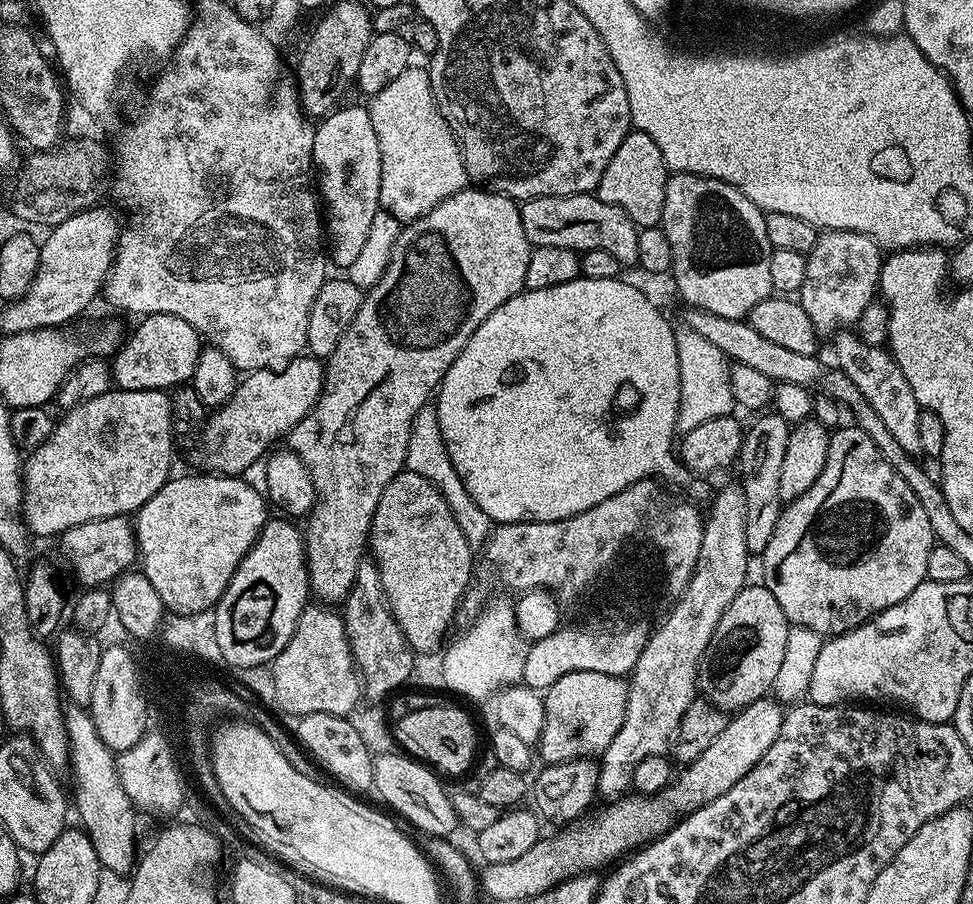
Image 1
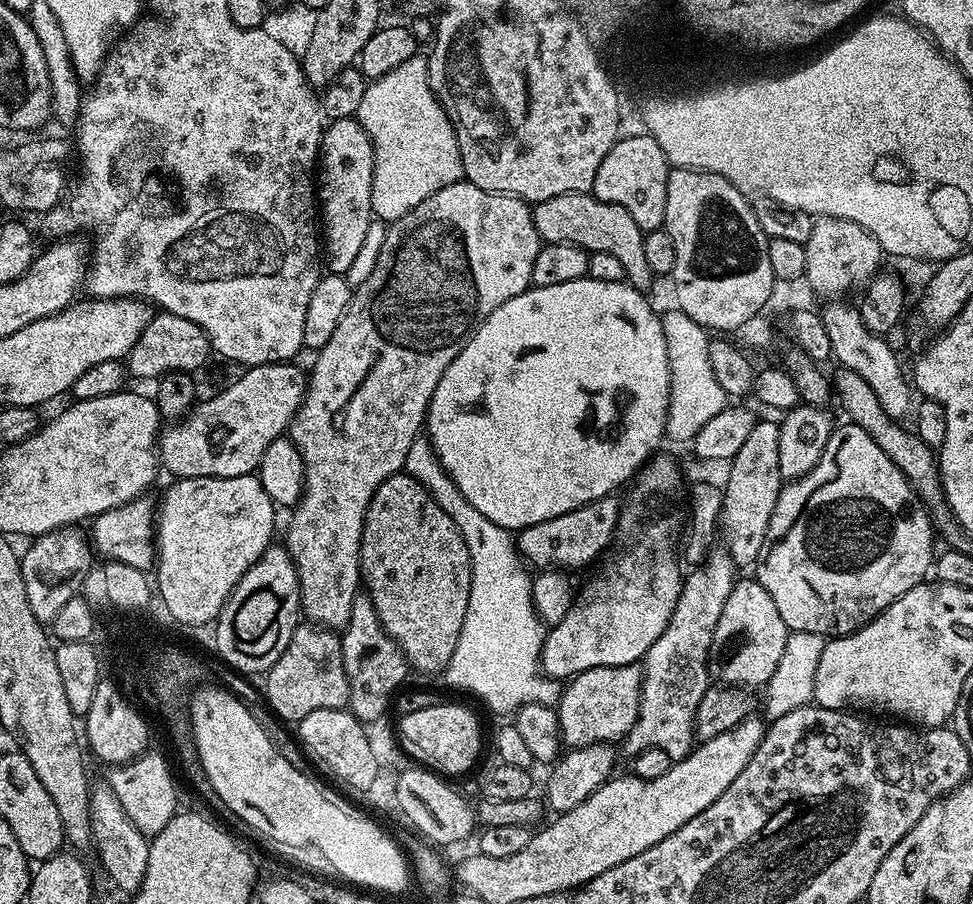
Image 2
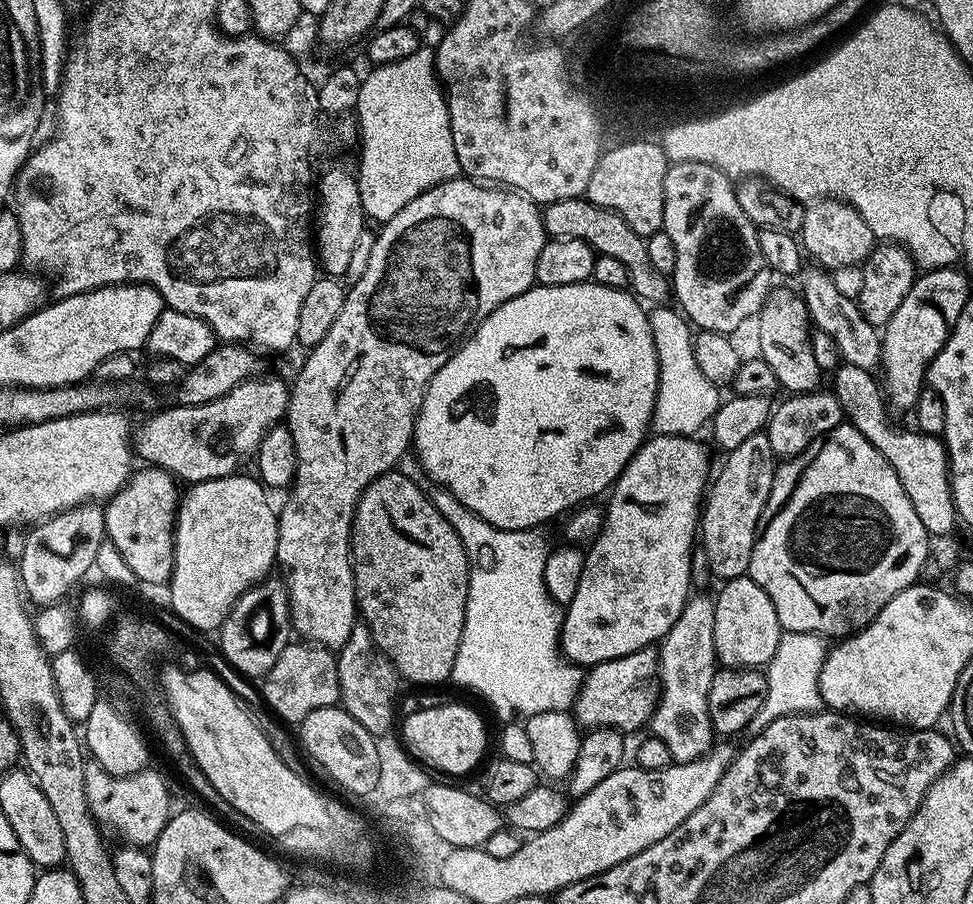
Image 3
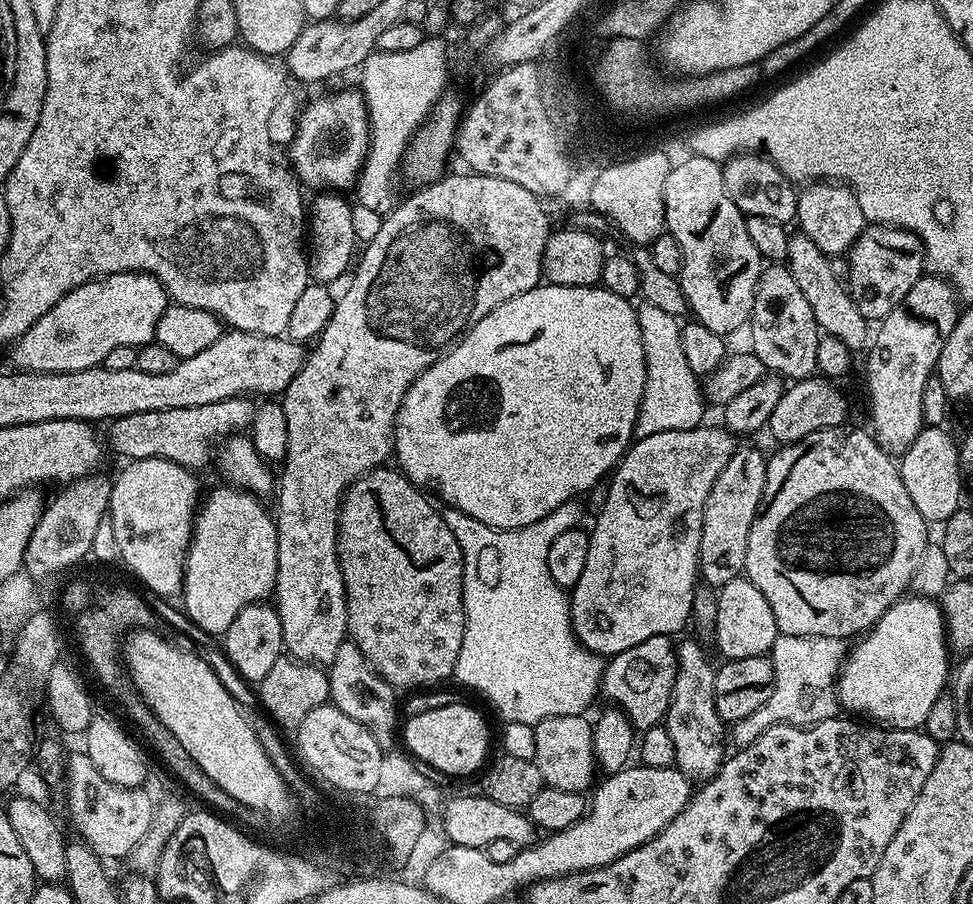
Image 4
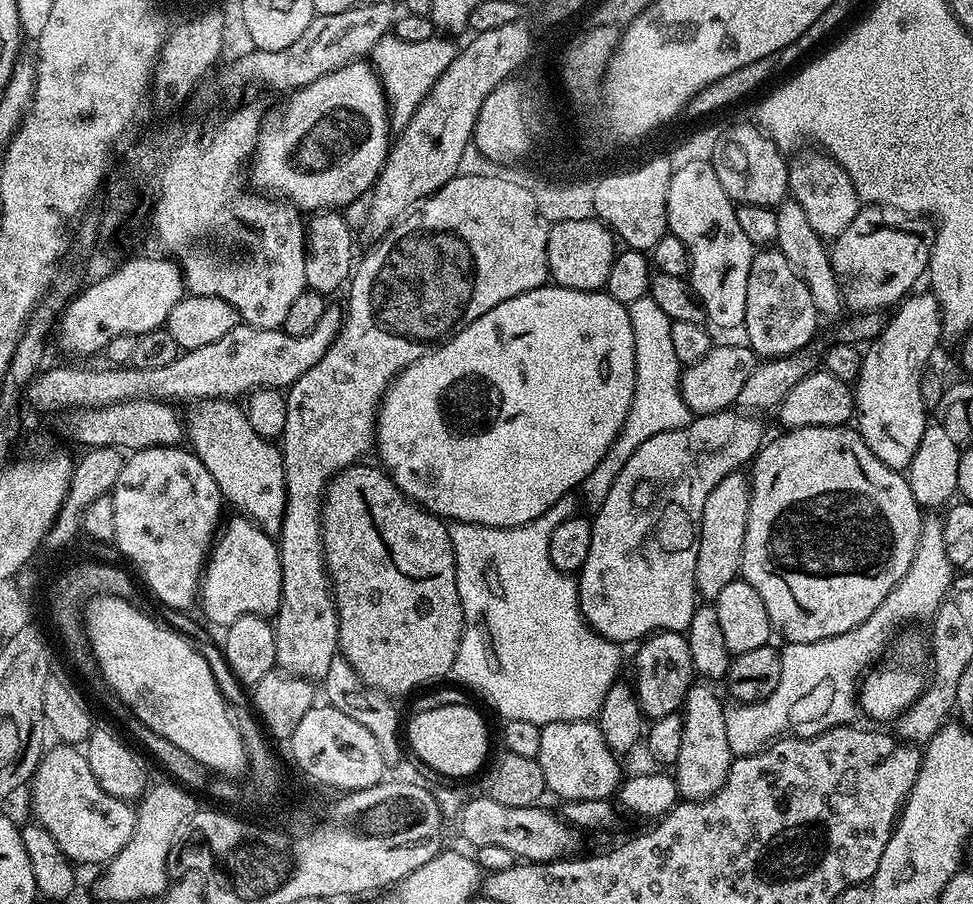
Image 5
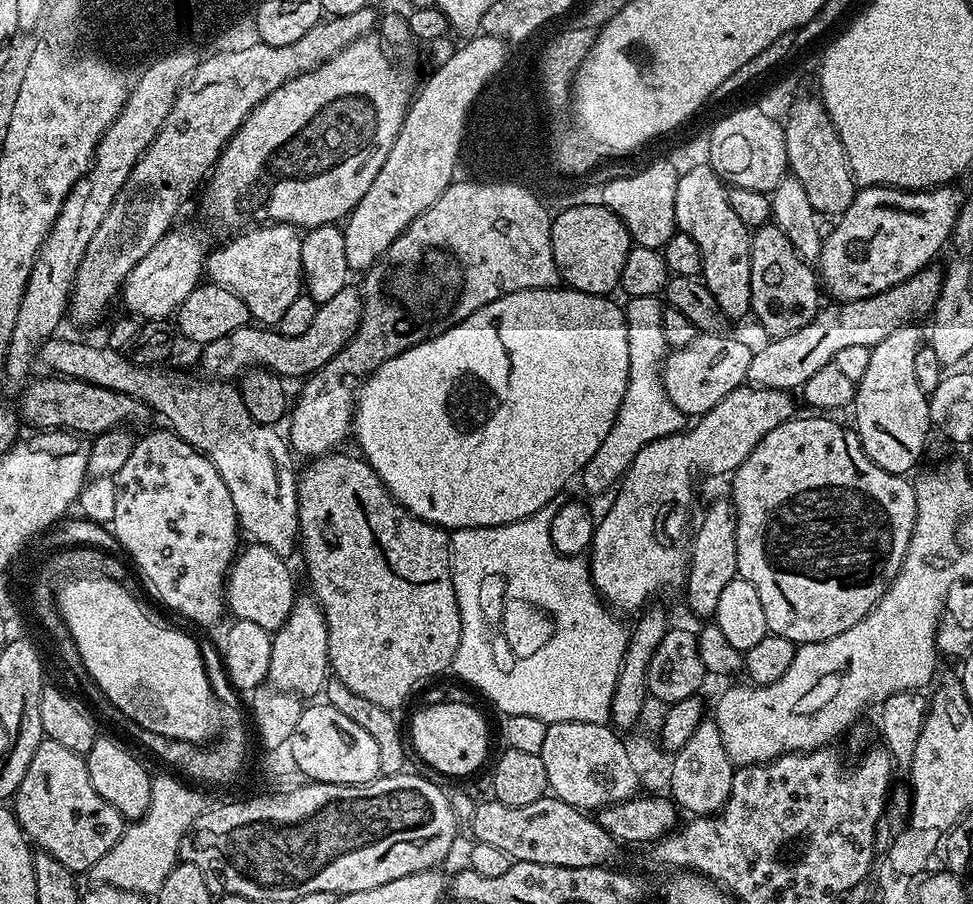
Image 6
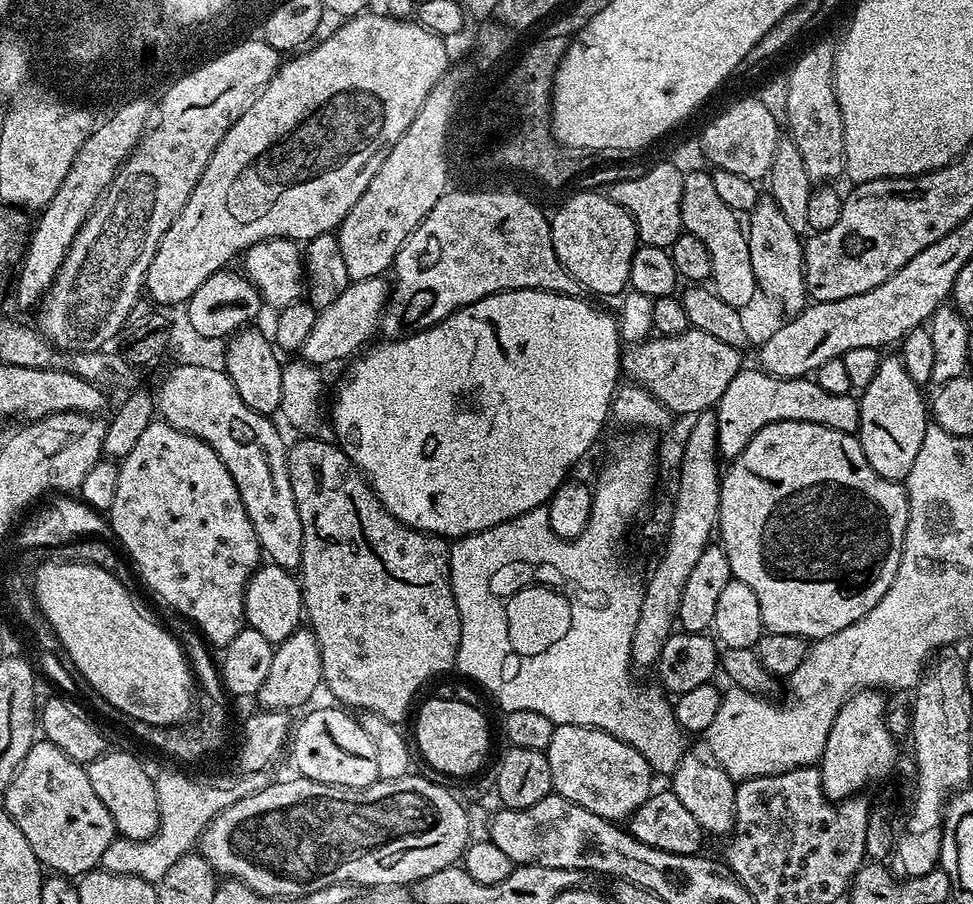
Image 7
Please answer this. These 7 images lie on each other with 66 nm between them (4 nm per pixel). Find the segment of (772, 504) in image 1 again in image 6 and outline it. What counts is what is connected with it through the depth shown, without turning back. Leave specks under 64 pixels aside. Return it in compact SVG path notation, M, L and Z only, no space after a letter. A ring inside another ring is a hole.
M727 499L716 500L695 525L690 540L690 555L682 593L688 599L688 608L696 616L715 617L718 597L731 580L737 579L738 542L736 541L736 510Z

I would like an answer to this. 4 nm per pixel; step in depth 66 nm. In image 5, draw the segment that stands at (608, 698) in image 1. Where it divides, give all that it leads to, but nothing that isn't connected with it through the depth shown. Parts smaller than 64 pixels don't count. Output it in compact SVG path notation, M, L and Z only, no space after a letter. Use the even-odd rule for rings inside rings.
M657 632L647 637L637 648L634 656L634 691L645 717L654 721L671 712L680 712L688 690L694 683L692 655L687 637L681 632Z

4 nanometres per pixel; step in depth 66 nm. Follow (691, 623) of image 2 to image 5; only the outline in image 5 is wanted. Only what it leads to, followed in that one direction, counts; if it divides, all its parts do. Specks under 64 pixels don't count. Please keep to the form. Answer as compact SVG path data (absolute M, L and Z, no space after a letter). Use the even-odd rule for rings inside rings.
M708 682L693 683L684 699L682 750L678 750L674 776L678 781L679 795L686 800L704 800L715 794L722 782L726 782L726 774L730 774L734 759L730 742L726 742L726 704L716 697L712 688L715 687Z

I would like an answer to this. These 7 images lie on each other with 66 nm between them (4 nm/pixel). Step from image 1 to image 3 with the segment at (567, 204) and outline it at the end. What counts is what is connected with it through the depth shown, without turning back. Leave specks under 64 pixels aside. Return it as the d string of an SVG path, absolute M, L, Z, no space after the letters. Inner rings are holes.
M586 198L563 200L547 205L542 212L544 230L549 237L557 240L585 240L592 251L610 258L618 258L622 266L626 266L626 274L631 291L645 305L660 306L670 296L669 277L663 276L650 262L650 254L646 254L645 237L634 234L630 226L626 226L626 218L622 218L614 210L606 210L597 204L591 204Z

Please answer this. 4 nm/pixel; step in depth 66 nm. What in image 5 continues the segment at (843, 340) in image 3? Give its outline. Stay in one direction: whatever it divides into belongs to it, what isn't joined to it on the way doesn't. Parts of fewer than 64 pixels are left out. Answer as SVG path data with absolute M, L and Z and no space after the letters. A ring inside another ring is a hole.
M788 198L776 208L776 217L778 218L778 238L775 247L786 256L797 277L809 287L819 315L826 318L826 316L836 316L842 310L845 311L844 296L840 293L840 287L832 269L829 245L814 230L814 226L810 226L810 221L806 218L806 210L802 210L802 206Z

